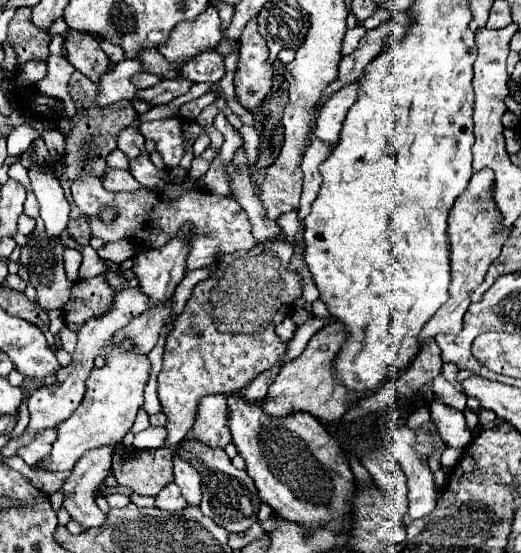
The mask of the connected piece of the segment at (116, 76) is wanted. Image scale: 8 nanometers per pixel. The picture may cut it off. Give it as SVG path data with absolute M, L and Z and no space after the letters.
M123 59L119 61L113 71L105 73L101 77L99 95L95 99L95 105L105 107L111 103L117 103L121 99L133 99L137 95L137 87L133 85L133 75L141 73L143 65L141 59Z

